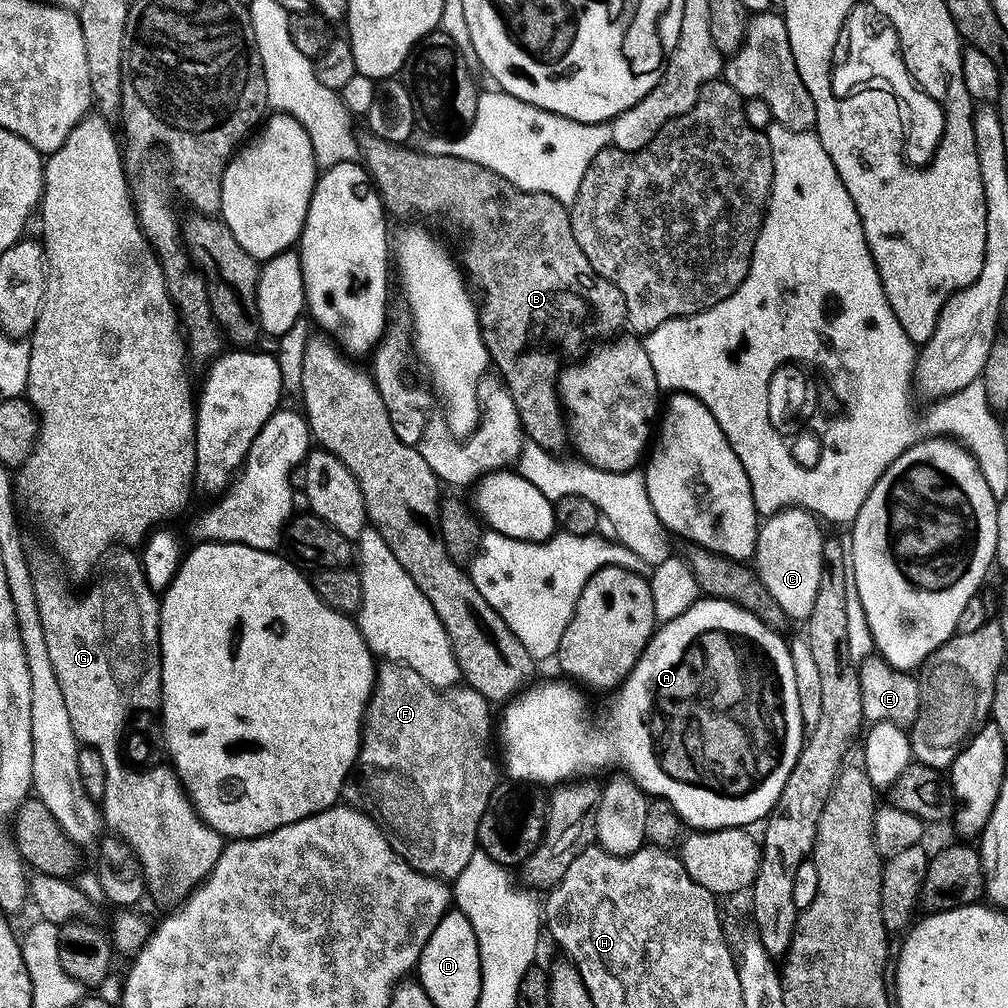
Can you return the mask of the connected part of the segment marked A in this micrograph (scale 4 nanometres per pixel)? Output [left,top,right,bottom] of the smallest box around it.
[498,598,806,832]

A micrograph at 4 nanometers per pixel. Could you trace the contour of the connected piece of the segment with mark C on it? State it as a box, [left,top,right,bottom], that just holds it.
[754,508,826,622]

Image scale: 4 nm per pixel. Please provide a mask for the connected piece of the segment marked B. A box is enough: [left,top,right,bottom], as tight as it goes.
[359,134,628,453]

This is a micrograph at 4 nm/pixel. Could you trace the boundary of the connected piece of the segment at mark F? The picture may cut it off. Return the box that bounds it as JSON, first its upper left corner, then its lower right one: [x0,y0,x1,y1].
[358,662,496,882]

